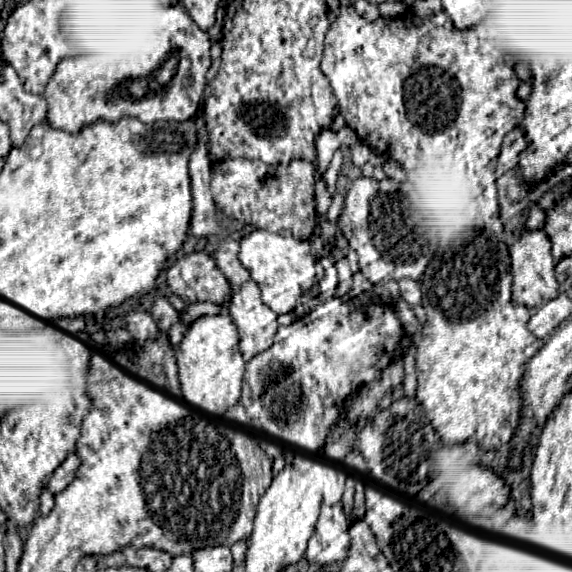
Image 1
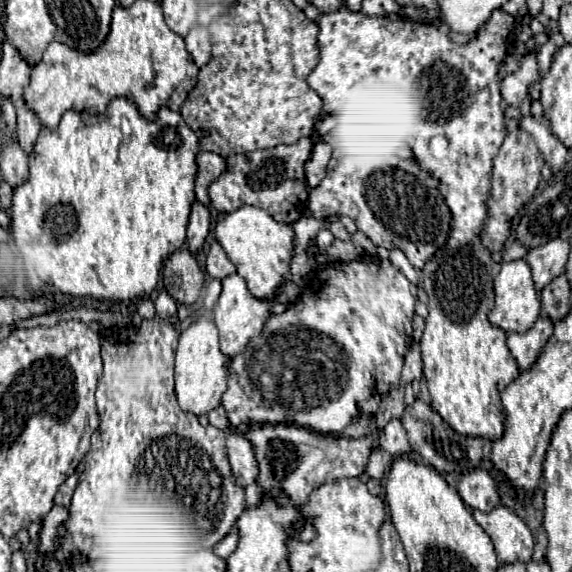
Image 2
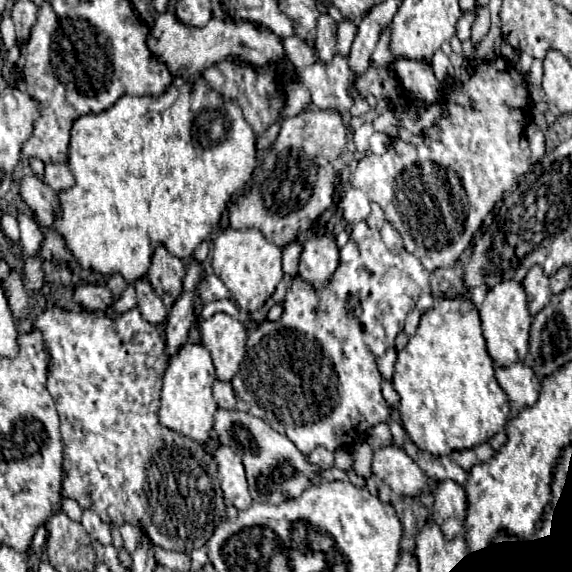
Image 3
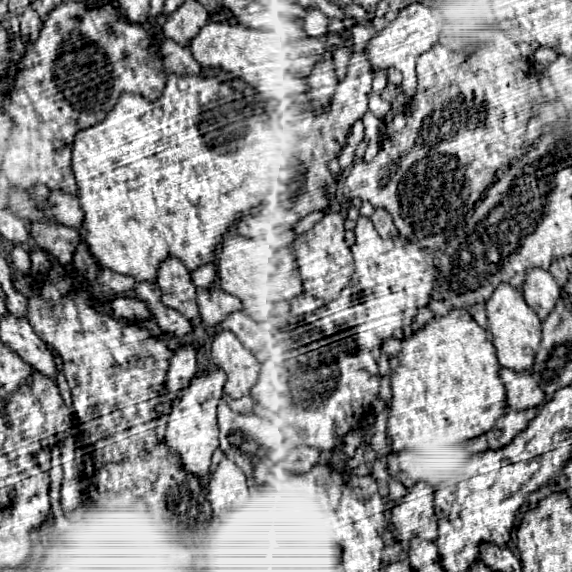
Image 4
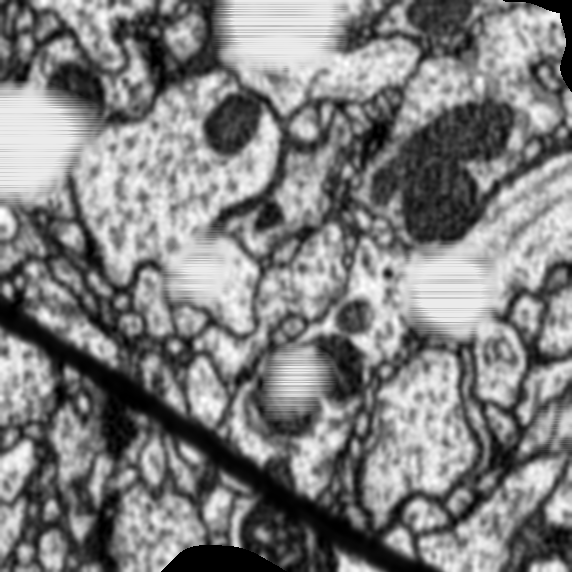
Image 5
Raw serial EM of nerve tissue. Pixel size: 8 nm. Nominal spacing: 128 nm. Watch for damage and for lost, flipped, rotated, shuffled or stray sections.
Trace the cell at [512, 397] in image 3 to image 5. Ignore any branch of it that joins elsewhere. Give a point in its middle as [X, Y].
[503, 424]

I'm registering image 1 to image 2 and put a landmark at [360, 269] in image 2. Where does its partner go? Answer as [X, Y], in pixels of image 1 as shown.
[356, 299]

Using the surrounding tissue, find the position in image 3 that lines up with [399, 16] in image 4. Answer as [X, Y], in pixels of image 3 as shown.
[391, 24]

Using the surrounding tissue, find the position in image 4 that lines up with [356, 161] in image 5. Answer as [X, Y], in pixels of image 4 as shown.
[363, 145]

